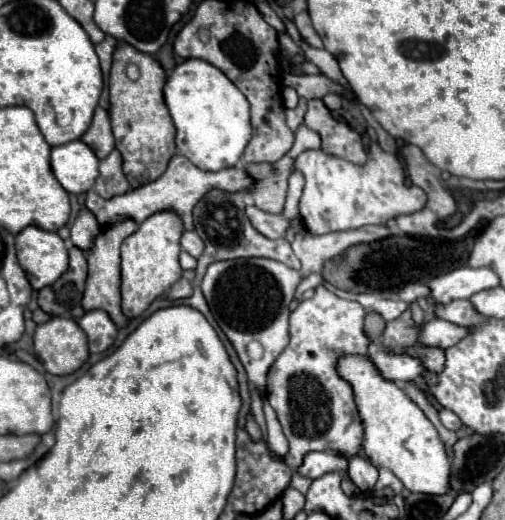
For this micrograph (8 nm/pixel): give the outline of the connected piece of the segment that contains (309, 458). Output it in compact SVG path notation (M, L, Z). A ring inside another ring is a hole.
M320 451L320 453L308 453L296 471L304 477L316 479L324 473L330 473L330 471L344 473L346 469L348 469L348 459L336 455L334 451Z

